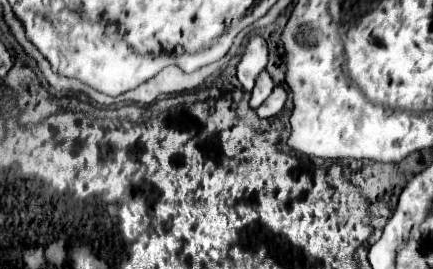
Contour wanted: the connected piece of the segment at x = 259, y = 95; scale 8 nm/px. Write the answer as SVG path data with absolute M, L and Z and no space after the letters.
M261 71L261 73L259 73L259 79L255 79L255 87L253 87L253 91L251 91L249 107L251 107L251 109L257 109L257 107L271 95L273 87L275 87L275 83L271 81L269 73L267 73L267 71Z

